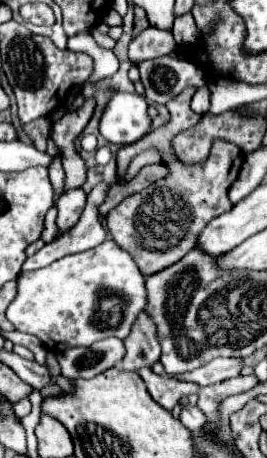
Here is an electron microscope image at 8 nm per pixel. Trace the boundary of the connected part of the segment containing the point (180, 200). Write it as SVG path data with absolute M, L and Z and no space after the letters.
M185 88L185 92L179 92L167 104L167 108L173 110L173 116L165 126L149 132L137 144L123 146L117 152L117 182L119 184L125 184L125 174L127 174L131 160L145 150L151 150L151 148L157 150L161 156L161 164L167 168L165 178L153 182L149 188L145 188L137 194L127 196L119 206L115 206L107 214L107 228L113 236L113 240L119 244L119 248L123 248L125 252L131 254L131 258L137 262L143 276L151 276L151 274L161 272L163 268L169 268L171 264L179 262L181 256L185 256L189 250L195 248L197 236L205 228L205 224L211 218L231 210L231 206L233 206L227 198L227 192L233 186L233 182L237 180L239 170L245 162L245 154L241 148L237 148L235 144L231 144L227 140L213 140L209 160L205 164L197 164L197 166L185 166L185 164L177 162L171 152L171 140L179 132L195 126L201 118L189 106L193 94L195 94L195 88Z

